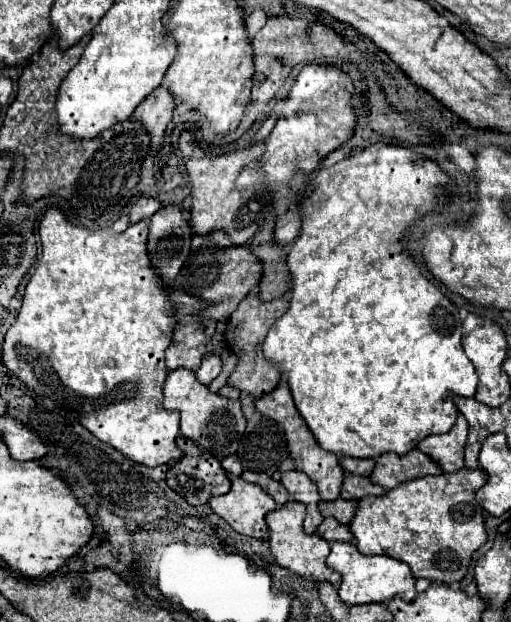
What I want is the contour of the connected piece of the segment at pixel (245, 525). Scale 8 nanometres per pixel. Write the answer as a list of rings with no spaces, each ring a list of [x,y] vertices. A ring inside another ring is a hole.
[[[230,475],[230,481],[232,489],[210,501],[212,511],[234,531],[254,539],[264,539],[268,535],[264,517],[278,507],[276,501],[256,483],[248,483],[236,475]]]

